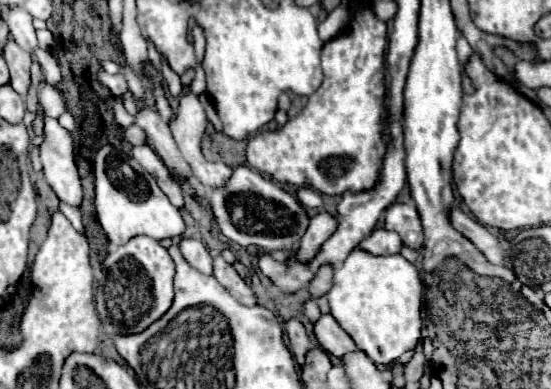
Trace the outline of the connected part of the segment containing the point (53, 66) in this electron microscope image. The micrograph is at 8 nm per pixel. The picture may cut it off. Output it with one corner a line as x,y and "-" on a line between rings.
37,50
37,60
43,68
43,74
45,74
45,82
51,84
51,86
57,86
61,82
61,68
59,68
59,60
47,52
47,50

